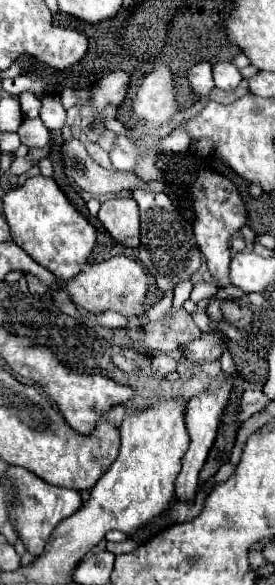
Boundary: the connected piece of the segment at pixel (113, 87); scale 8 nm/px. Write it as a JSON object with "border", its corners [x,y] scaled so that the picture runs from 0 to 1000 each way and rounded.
{"border":[[[415,120],[400,126],[385,126],[364,144],[349,144],[335,150],[335,181],[371,191],[385,178],[407,178],[407,181],[429,181],[451,164],[458,164],[458,154],[465,154],[465,140],[473,140],[473,130],[444,120]]]}

